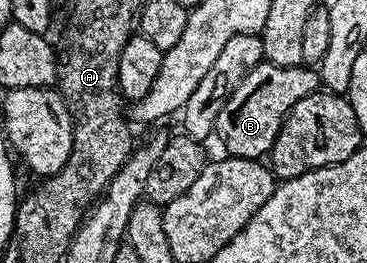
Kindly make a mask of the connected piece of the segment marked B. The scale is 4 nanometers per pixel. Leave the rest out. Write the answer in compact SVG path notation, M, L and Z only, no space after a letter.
M261 61L257 67L250 69L250 73L246 73L246 77L242 77L242 81L236 86L234 93L230 93L226 105L222 105L222 113L218 113L216 122L215 138L220 138L220 143L228 150L225 152L229 156L238 159L263 160L271 152L274 141L284 124L284 118L288 116L290 109L294 109L294 105L298 105L298 101L302 101L302 97L313 95L315 91L321 90L321 87L320 76L311 66L283 67Z

